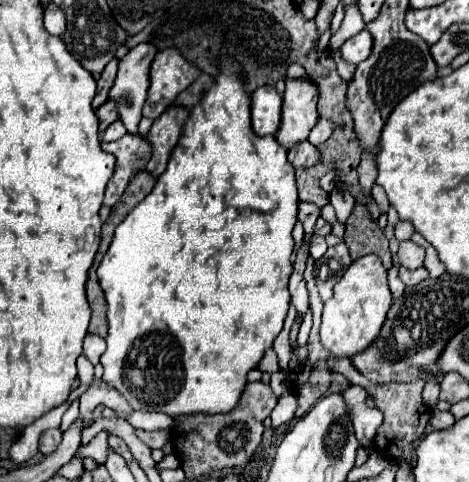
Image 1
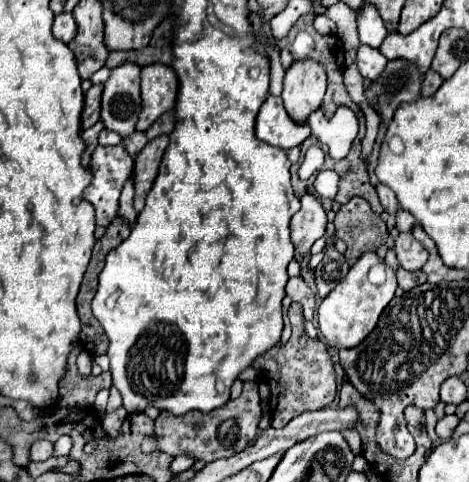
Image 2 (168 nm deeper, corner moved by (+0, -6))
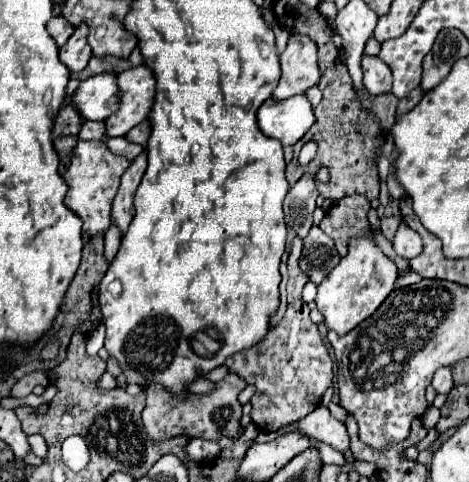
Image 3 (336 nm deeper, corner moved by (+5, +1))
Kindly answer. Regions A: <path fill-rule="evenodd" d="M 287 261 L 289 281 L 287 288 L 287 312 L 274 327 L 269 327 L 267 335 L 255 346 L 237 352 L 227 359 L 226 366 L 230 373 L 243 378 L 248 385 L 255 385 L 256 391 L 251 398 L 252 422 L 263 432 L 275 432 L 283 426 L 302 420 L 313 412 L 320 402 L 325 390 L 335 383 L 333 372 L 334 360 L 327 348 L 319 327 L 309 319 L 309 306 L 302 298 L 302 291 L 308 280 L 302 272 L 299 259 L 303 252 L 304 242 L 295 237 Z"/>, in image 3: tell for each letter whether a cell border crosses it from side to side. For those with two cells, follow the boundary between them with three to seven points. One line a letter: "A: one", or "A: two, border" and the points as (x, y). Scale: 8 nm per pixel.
A: one

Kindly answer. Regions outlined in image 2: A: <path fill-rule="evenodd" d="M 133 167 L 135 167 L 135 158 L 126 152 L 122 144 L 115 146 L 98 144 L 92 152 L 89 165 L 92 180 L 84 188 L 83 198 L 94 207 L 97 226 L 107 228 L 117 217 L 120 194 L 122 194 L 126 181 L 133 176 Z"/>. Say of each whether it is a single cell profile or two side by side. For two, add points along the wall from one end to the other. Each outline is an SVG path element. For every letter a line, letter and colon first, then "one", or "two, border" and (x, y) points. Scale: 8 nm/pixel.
A: one

